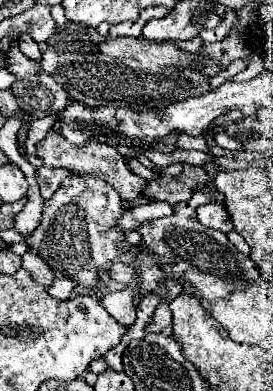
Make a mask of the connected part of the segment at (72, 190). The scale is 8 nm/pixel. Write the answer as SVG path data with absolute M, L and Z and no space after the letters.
M68 176L42 206L38 228L24 236L28 248L38 248L38 256L50 266L54 276L70 276L74 284L88 290L98 286L100 266L126 254L130 248L124 230L118 226L124 208L118 192L96 176Z

